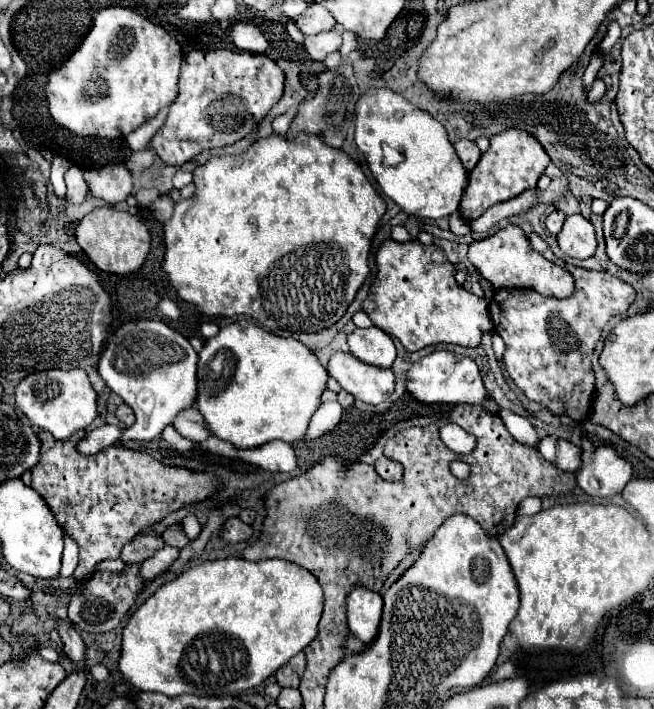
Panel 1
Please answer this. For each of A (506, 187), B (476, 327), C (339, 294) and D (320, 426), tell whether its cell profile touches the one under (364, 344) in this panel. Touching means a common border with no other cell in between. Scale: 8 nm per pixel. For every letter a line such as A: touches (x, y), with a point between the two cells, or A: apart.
A: apart
B: touches (382, 330)
C: apart
D: apart

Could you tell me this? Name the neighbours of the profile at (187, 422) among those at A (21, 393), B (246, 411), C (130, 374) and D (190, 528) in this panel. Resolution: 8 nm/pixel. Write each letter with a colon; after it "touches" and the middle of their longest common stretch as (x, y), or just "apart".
A: apart
B: touches (203, 420)
C: touches (181, 411)
D: apart

